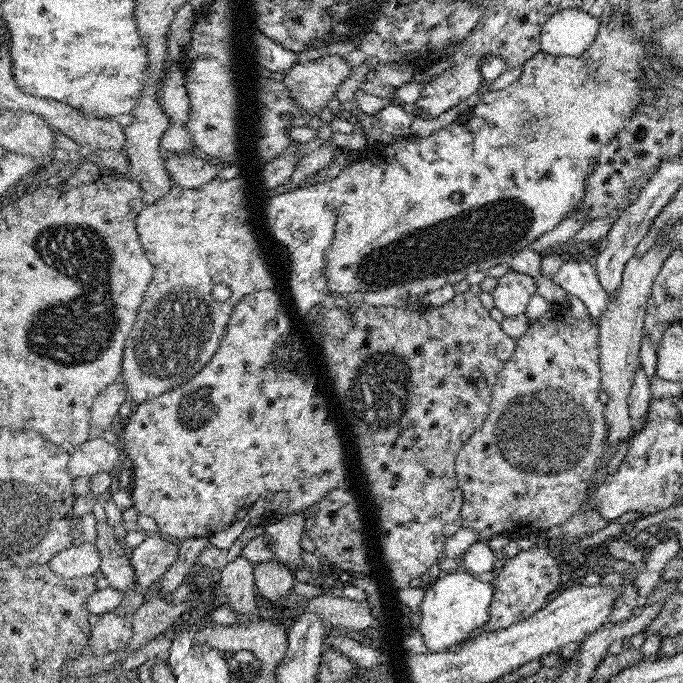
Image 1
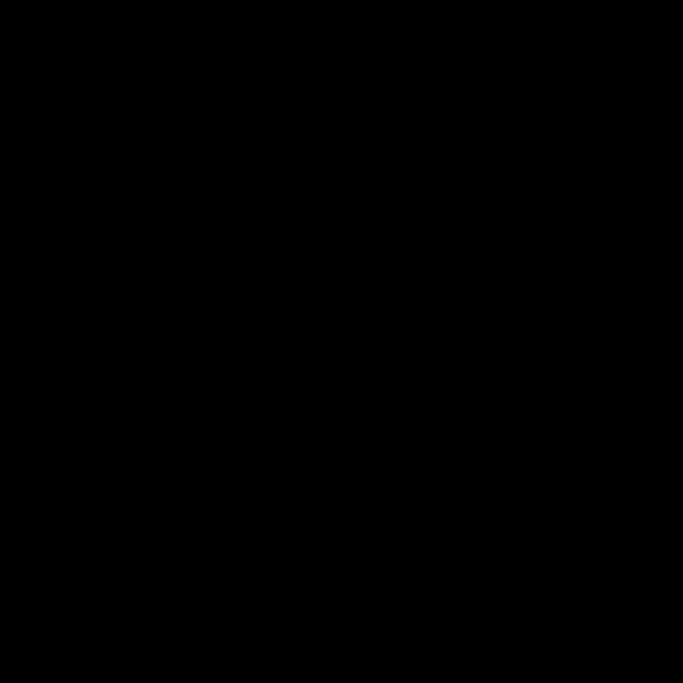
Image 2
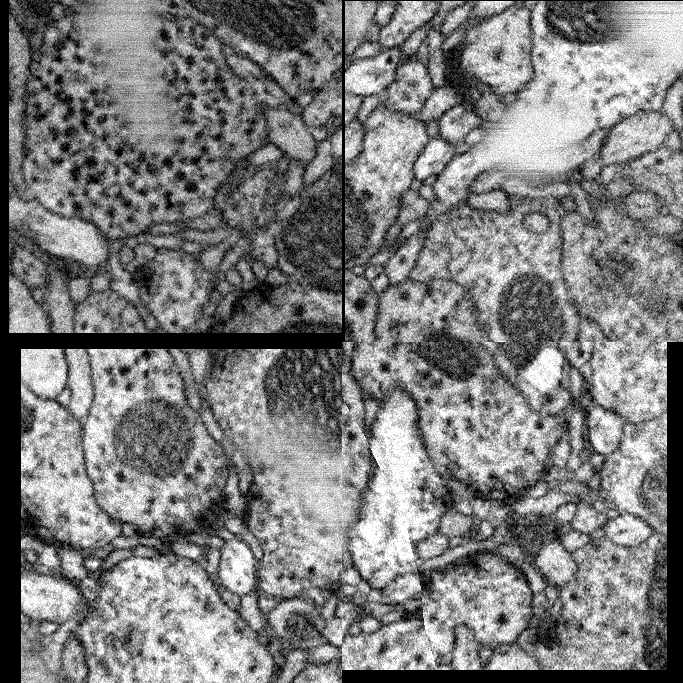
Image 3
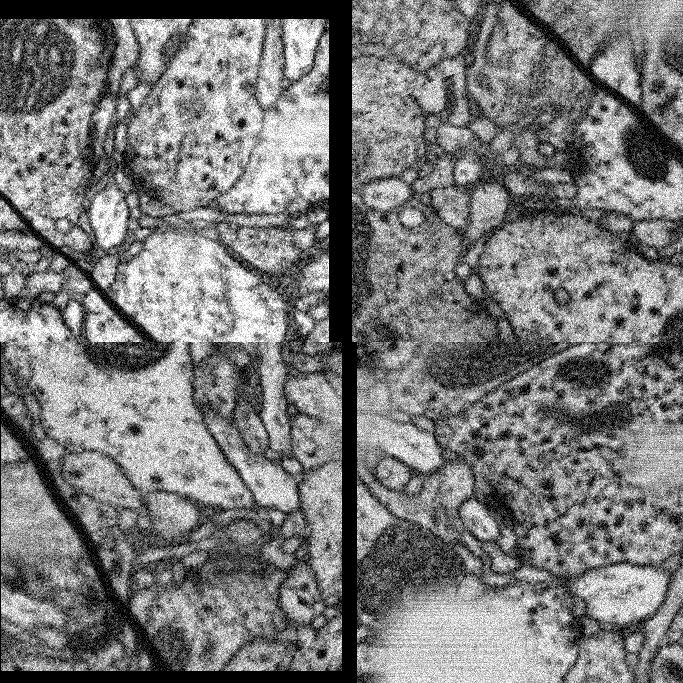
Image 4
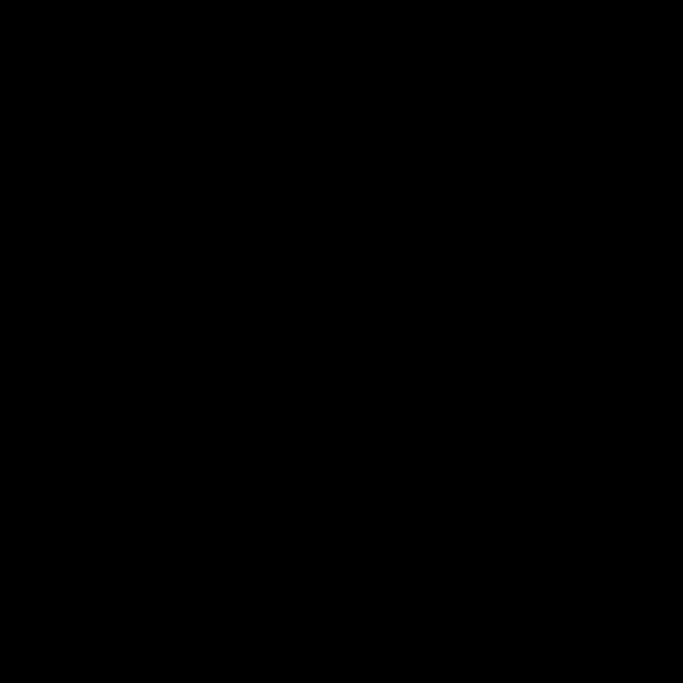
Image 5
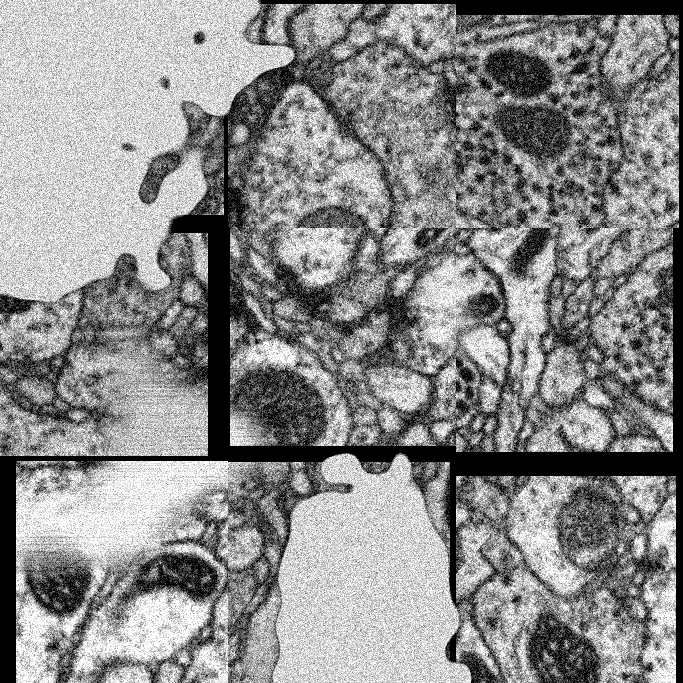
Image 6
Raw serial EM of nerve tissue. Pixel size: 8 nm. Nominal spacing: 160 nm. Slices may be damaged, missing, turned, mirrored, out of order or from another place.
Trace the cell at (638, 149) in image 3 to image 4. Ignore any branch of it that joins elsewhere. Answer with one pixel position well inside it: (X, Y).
(93, 472)

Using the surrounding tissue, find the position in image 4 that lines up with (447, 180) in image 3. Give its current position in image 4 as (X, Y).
(259, 519)

